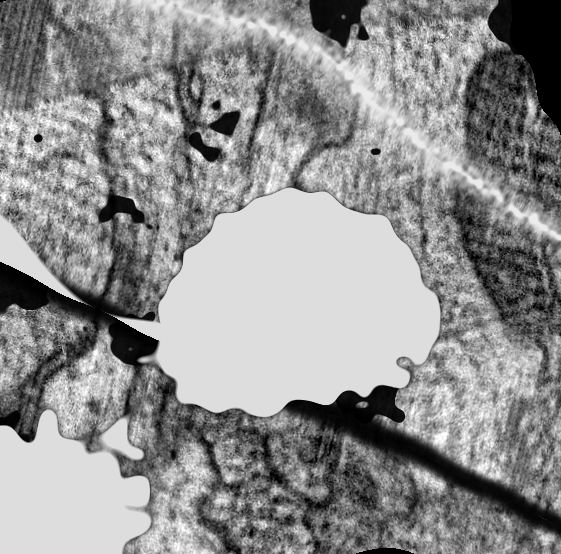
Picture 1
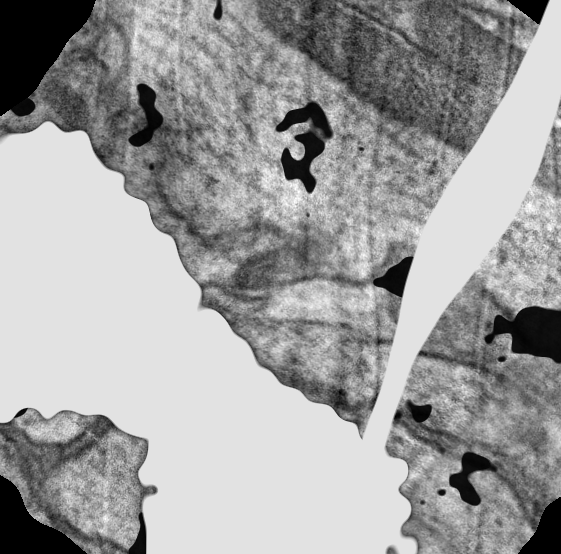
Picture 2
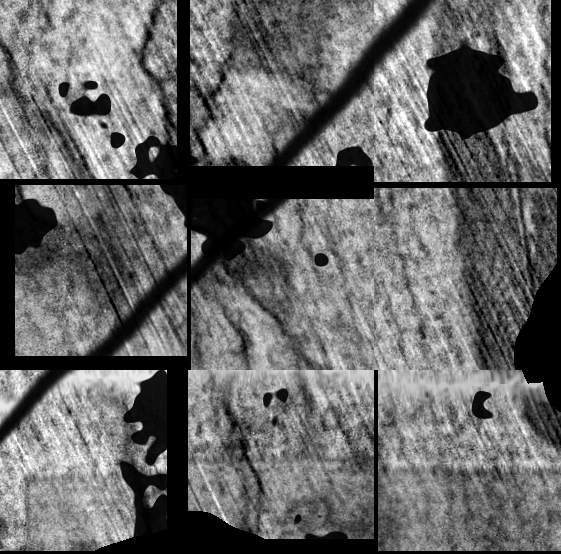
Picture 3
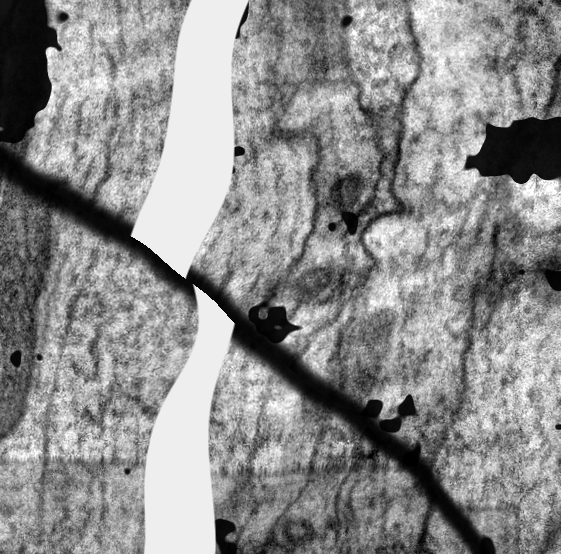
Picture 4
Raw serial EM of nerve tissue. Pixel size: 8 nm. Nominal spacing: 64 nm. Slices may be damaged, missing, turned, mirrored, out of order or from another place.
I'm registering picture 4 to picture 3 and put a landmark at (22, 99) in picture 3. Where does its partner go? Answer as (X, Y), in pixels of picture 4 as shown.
(545, 107)

